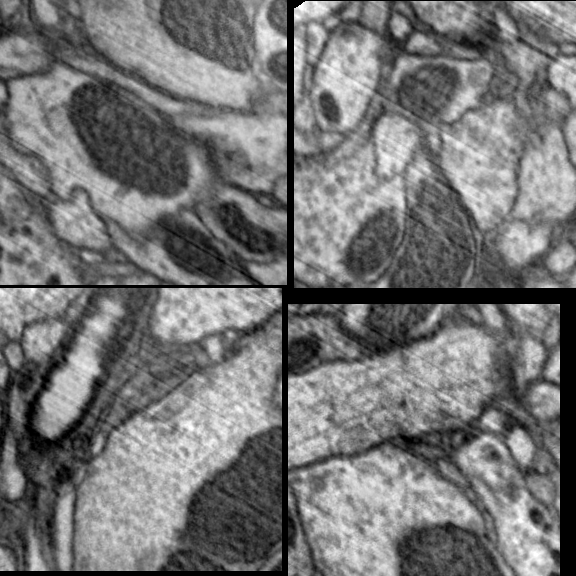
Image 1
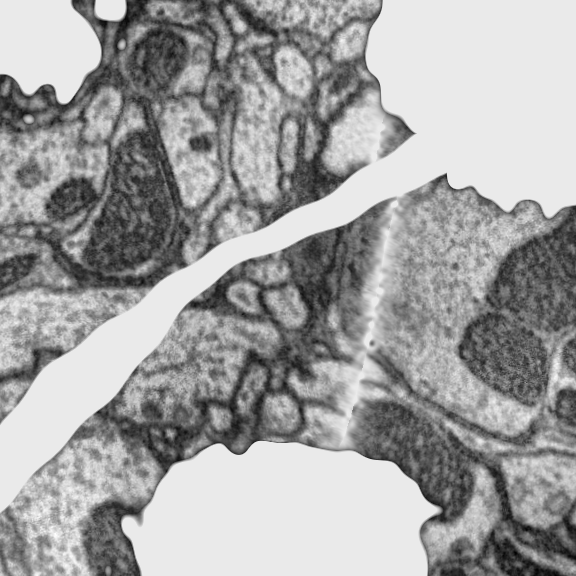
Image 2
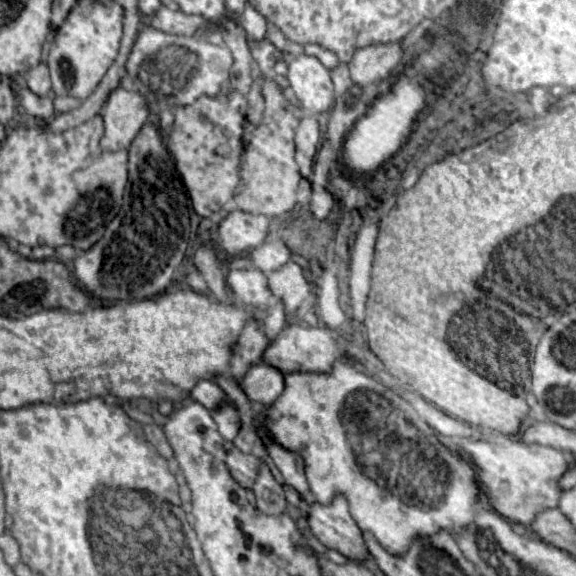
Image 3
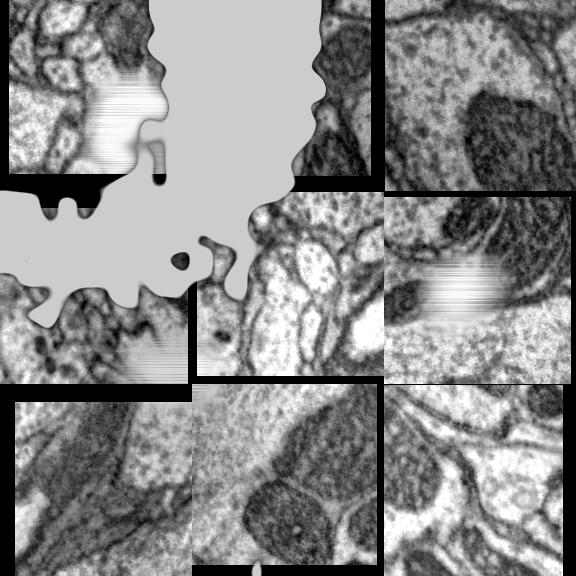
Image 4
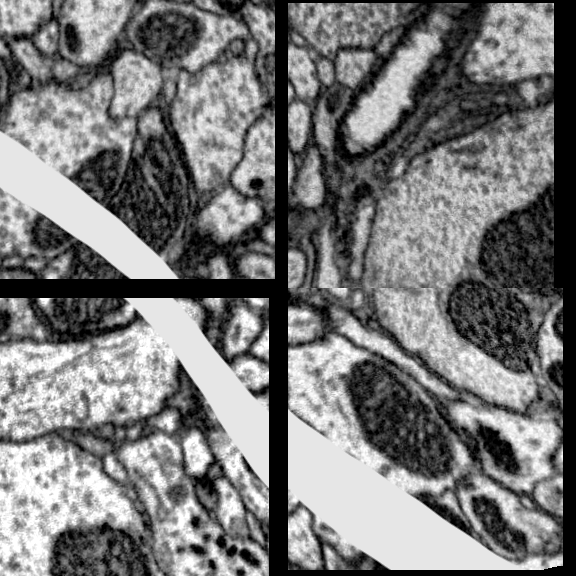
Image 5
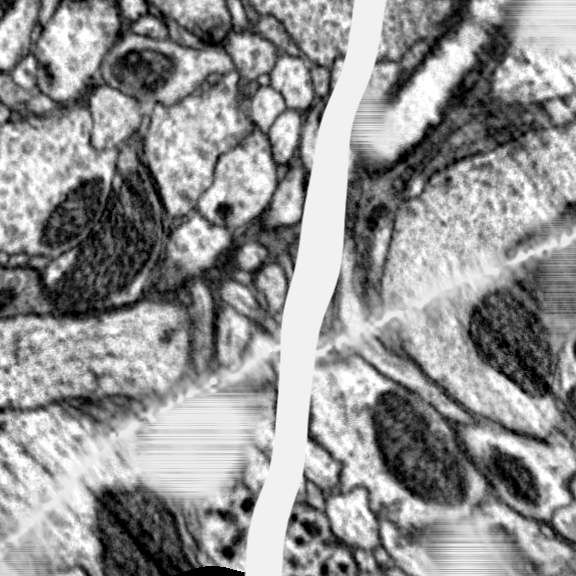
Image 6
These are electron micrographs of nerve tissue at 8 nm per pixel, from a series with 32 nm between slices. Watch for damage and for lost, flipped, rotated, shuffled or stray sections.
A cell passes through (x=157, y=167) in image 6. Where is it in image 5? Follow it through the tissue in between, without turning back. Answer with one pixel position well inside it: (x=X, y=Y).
(x=212, y=113)

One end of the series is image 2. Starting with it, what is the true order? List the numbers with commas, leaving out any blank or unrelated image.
2, 4, 3, 1, 5, 6

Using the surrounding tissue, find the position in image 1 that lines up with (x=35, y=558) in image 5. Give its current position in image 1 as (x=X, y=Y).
(x=387, y=564)

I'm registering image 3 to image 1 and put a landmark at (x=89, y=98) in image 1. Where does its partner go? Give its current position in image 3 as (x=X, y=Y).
(x=362, y=402)

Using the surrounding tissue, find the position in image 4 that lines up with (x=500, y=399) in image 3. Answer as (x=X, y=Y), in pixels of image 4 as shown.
(x=486, y=400)

